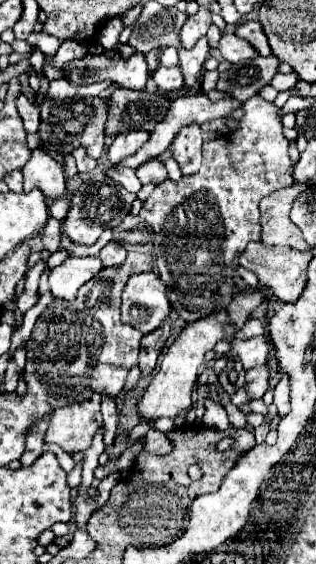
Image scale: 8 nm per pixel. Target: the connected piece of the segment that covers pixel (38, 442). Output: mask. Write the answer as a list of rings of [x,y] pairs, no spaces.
[[[46,417],[42,423],[34,425],[34,427],[28,431],[28,437],[26,437],[26,451],[24,451],[22,457],[20,457],[22,467],[28,467],[30,463],[34,463],[34,461],[42,455],[46,427],[48,427],[48,417]]]

